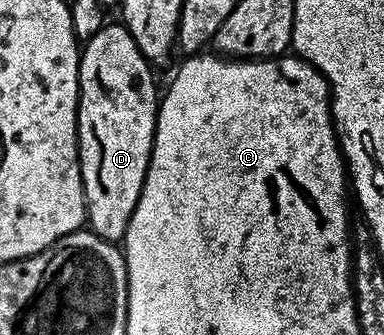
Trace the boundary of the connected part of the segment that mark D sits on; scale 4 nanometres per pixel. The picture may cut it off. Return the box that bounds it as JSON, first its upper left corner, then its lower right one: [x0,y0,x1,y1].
[77,23,159,242]

